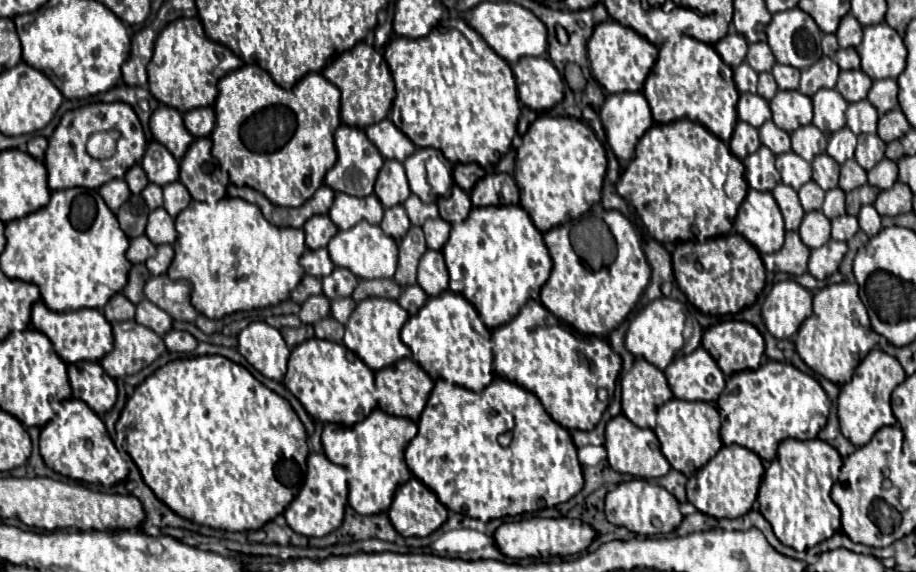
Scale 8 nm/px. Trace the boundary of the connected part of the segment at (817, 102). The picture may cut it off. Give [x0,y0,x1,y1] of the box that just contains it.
[811,88,847,134]

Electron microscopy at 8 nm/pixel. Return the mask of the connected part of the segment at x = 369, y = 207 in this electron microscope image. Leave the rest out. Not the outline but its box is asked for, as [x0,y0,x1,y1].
[329,192,383,230]

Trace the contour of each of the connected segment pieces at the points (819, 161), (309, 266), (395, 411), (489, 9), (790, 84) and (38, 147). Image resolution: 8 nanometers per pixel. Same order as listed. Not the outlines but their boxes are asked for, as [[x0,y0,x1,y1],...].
[[811,154,839,190],[301,248,335,278],[375,358,433,422],[469,2,547,64],[771,64,799,90],[27,136,47,160]]

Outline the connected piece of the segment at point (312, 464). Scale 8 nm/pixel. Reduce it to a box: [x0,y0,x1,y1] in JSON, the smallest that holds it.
[285,452,347,536]

